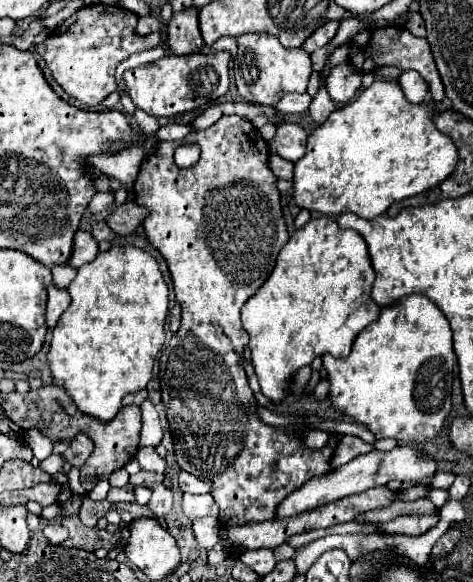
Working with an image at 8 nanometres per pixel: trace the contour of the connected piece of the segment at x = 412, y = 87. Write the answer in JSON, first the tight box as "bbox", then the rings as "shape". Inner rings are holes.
{"bbox":[399,69,429,103],"shape":[[[413,69],[401,73],[399,85],[403,87],[403,93],[405,93],[405,97],[411,103],[419,103],[419,101],[423,101],[429,95],[429,87],[427,87],[425,79],[417,71],[413,71]]]}

